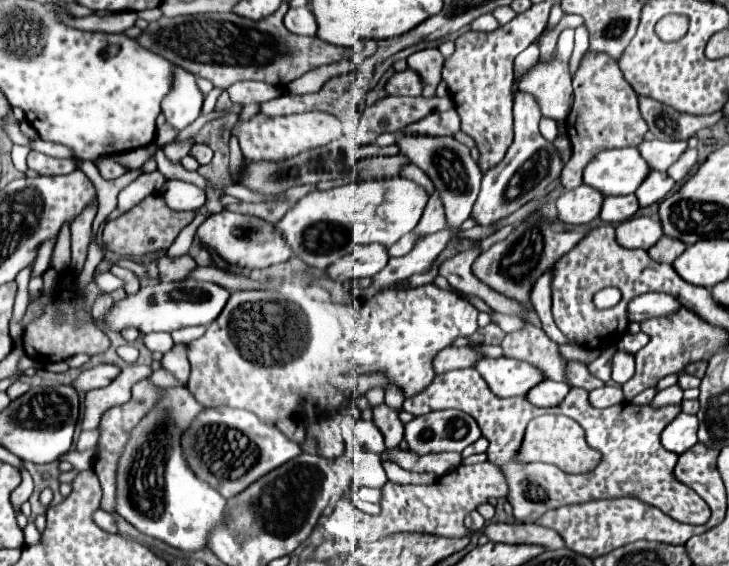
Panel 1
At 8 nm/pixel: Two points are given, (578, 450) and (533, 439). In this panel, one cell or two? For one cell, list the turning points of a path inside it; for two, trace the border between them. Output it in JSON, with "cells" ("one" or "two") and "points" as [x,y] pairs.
{"cells":"one","points":[[557,435]]}

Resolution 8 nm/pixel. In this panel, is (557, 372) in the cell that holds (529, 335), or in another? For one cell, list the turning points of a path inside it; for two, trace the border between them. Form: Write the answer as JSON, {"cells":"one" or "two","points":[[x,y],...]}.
{"cells":"one","points":[[537,353]]}

